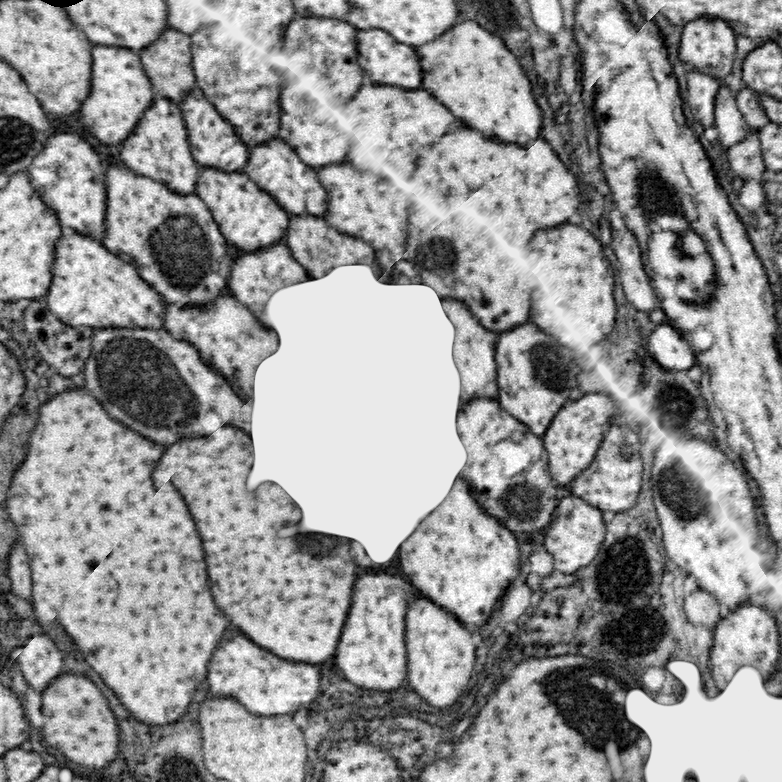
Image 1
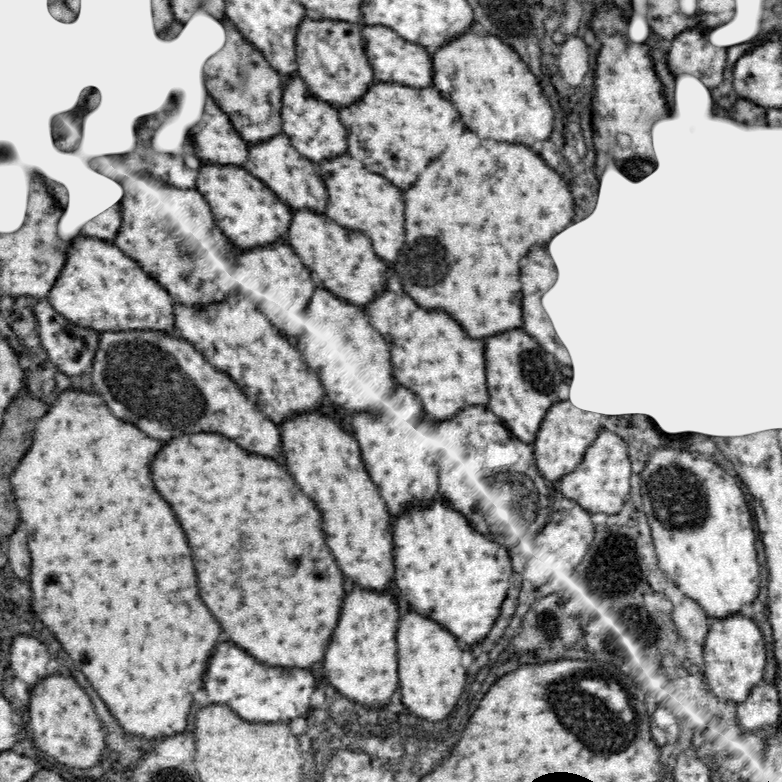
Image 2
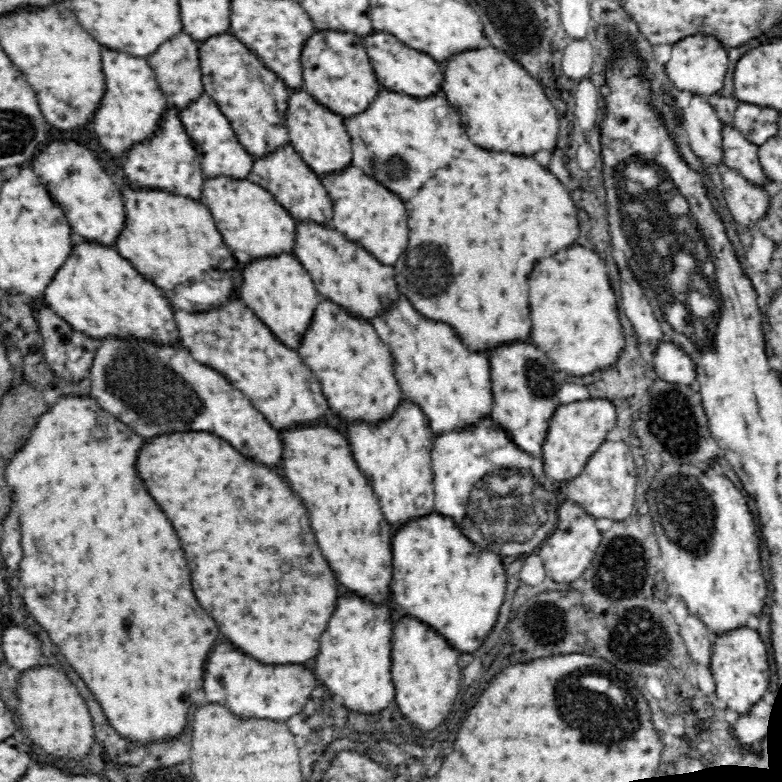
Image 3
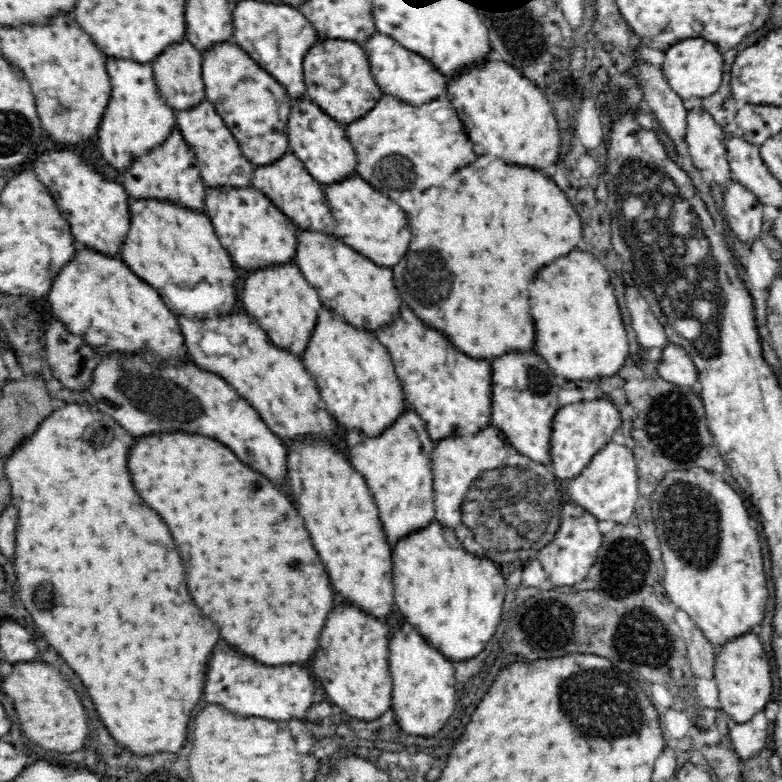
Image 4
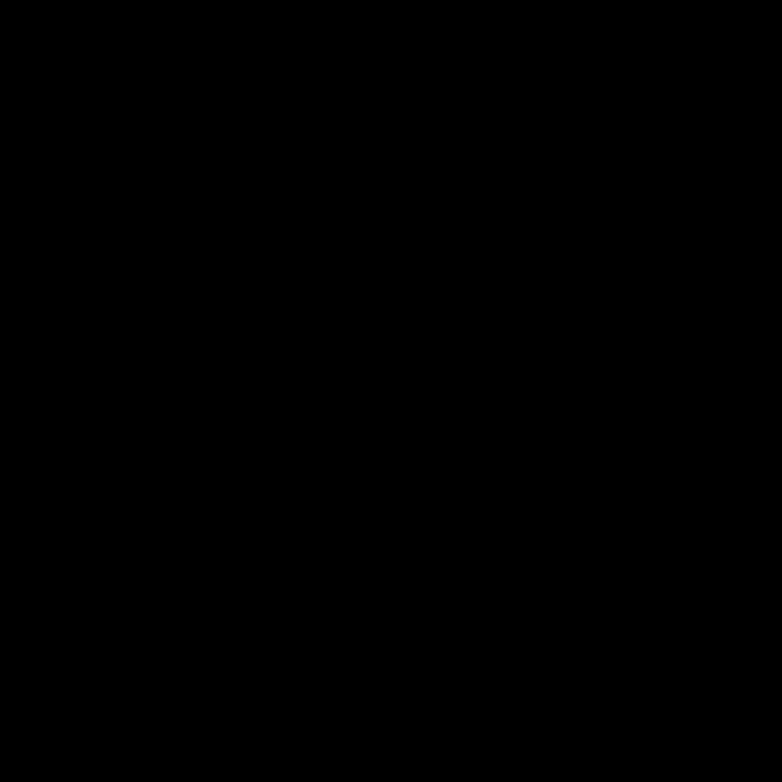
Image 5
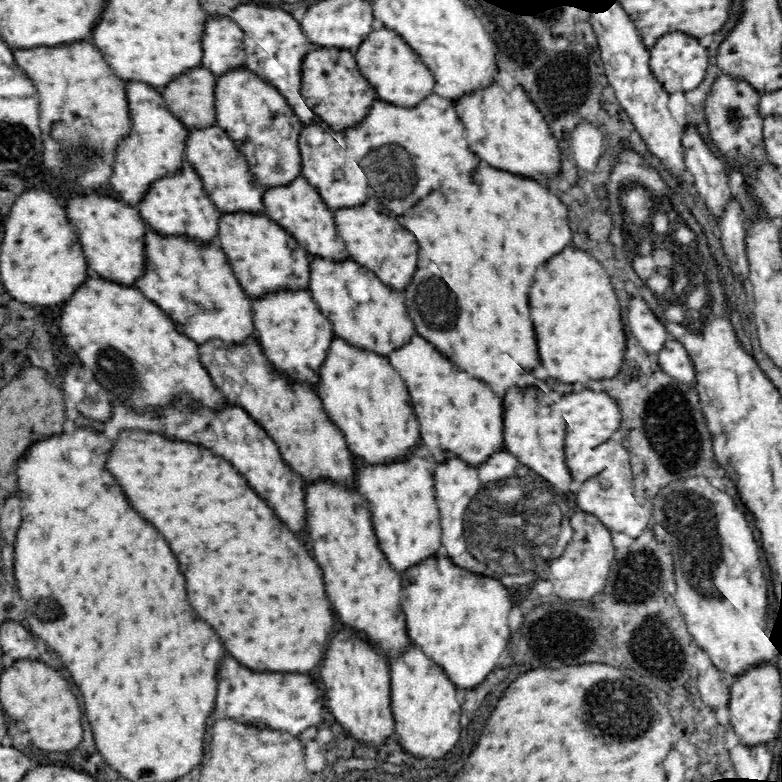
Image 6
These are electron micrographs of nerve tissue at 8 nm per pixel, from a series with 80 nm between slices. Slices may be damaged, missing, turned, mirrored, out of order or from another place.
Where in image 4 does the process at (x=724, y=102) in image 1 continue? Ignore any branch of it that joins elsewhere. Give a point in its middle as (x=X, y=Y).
(x=747, y=168)

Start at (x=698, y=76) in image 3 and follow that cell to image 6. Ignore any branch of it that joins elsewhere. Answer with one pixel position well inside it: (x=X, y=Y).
(x=678, y=61)

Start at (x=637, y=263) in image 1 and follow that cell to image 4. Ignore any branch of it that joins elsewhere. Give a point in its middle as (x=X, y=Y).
(x=651, y=333)

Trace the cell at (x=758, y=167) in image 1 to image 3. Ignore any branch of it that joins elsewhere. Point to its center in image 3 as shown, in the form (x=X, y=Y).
(x=747, y=204)

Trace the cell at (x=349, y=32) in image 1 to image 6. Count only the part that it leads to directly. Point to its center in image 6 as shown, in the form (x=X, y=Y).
(x=333, y=88)

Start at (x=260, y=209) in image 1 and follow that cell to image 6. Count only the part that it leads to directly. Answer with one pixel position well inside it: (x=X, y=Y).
(x=266, y=259)

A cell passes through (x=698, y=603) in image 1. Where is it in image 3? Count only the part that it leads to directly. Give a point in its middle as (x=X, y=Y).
(x=701, y=642)

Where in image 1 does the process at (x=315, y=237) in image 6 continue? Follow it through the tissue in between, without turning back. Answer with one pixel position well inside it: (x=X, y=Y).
(x=275, y=167)

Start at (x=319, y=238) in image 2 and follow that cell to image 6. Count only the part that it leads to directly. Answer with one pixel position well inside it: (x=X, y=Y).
(x=364, y=311)

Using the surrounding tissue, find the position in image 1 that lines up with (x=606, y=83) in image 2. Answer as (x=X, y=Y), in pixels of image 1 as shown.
(x=611, y=76)

